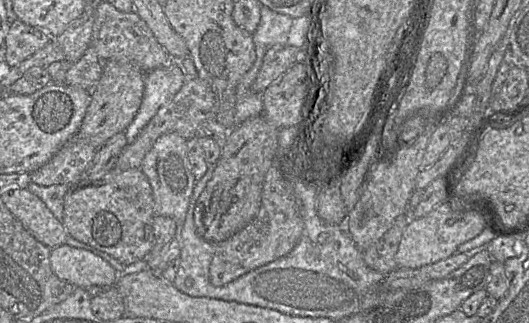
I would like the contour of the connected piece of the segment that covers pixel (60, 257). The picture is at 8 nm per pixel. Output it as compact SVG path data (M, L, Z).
M66 243L51 249L50 265L59 279L74 287L84 289L114 286L119 275L101 257L84 249L71 247Z

